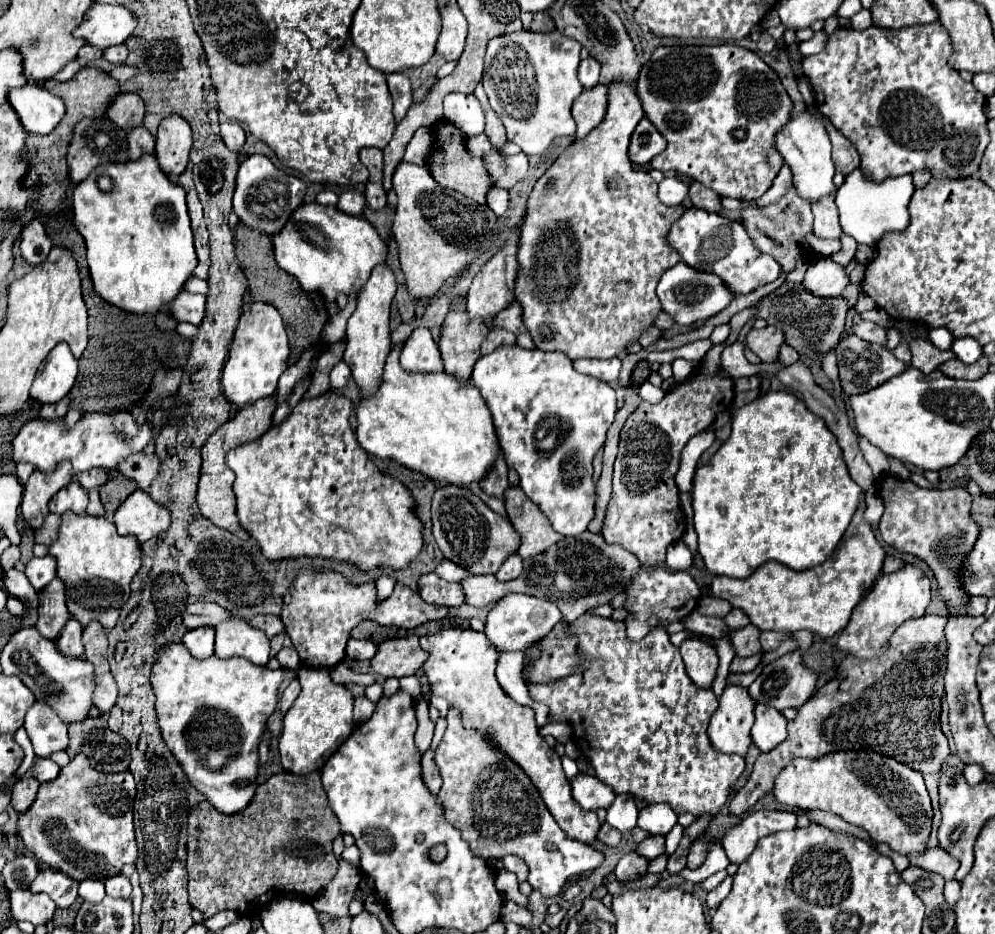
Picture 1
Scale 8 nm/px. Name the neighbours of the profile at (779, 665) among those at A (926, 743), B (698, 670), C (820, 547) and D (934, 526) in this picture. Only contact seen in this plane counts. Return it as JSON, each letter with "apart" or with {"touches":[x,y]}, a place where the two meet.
{"A":{"touches":[806,701]},"B":"apart","C":"apart","D":"apart"}

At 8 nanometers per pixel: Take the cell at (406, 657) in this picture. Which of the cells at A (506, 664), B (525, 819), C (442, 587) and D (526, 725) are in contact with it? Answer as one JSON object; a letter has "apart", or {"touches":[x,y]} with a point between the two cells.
{"A":"apart","B":"apart","C":"apart","D":{"touches":[424,649]}}

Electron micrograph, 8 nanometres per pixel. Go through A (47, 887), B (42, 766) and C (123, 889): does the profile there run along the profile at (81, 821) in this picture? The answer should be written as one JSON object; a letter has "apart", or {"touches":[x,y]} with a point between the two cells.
{"A":{"touches":[62,872]},"B":{"touches":[52,780]},"C":{"touches":[112,876]}}

